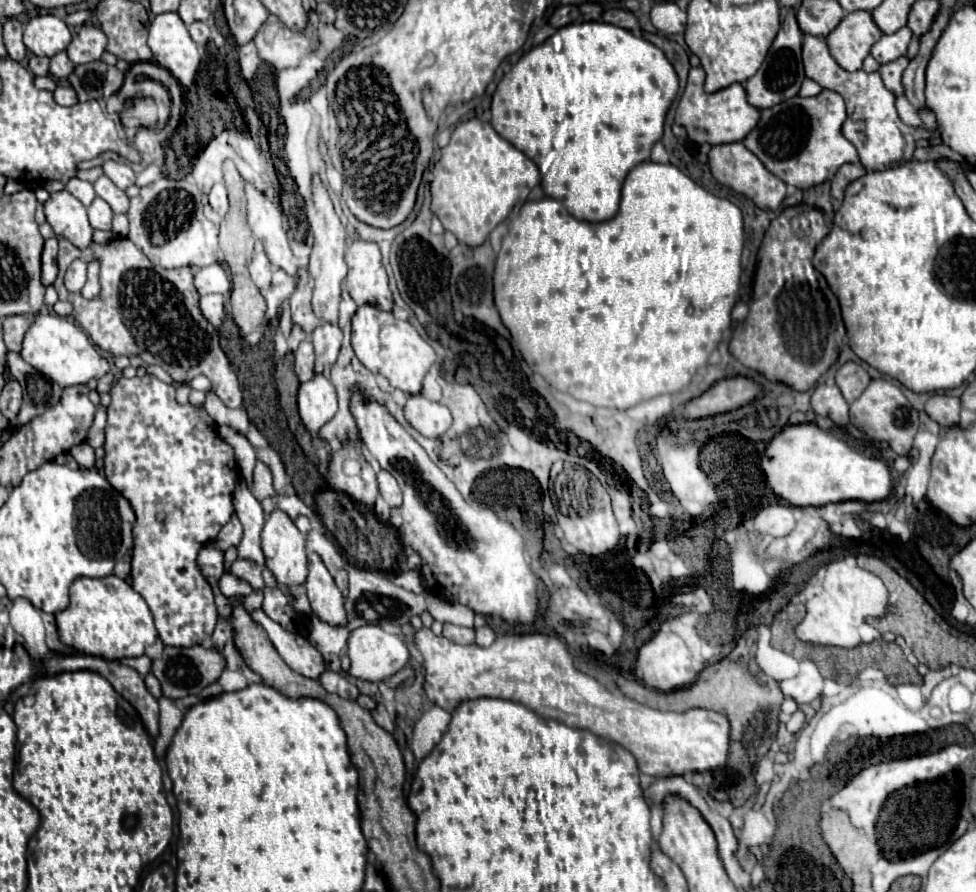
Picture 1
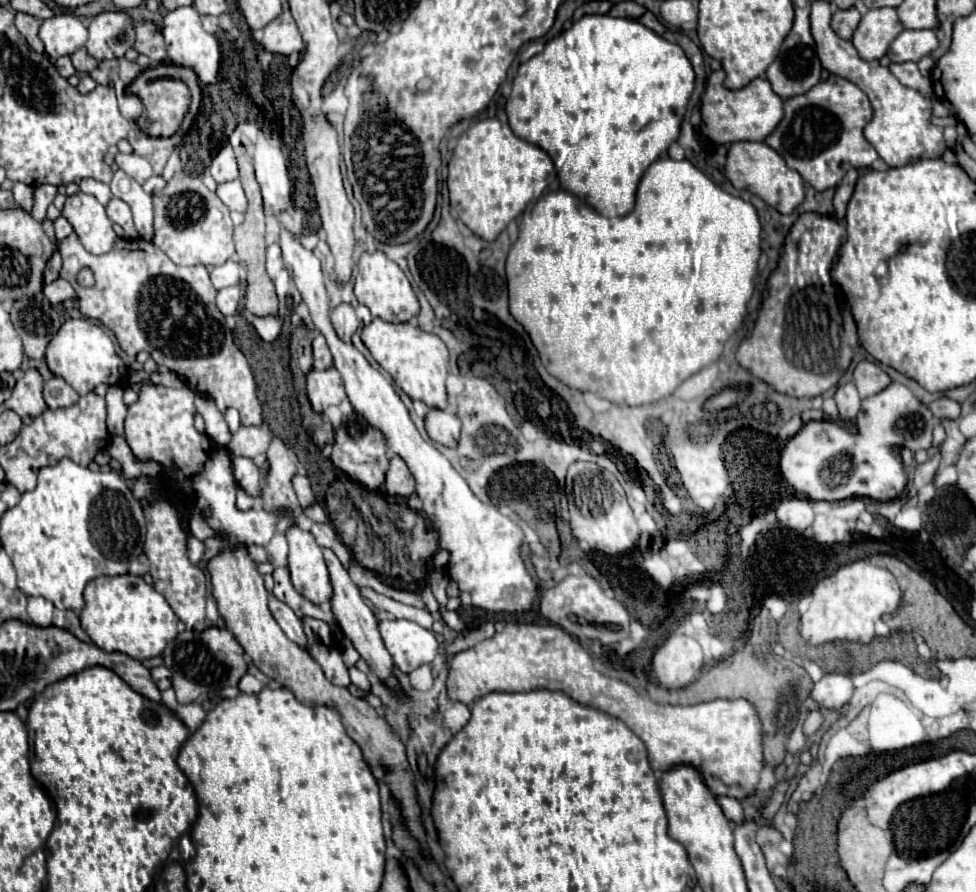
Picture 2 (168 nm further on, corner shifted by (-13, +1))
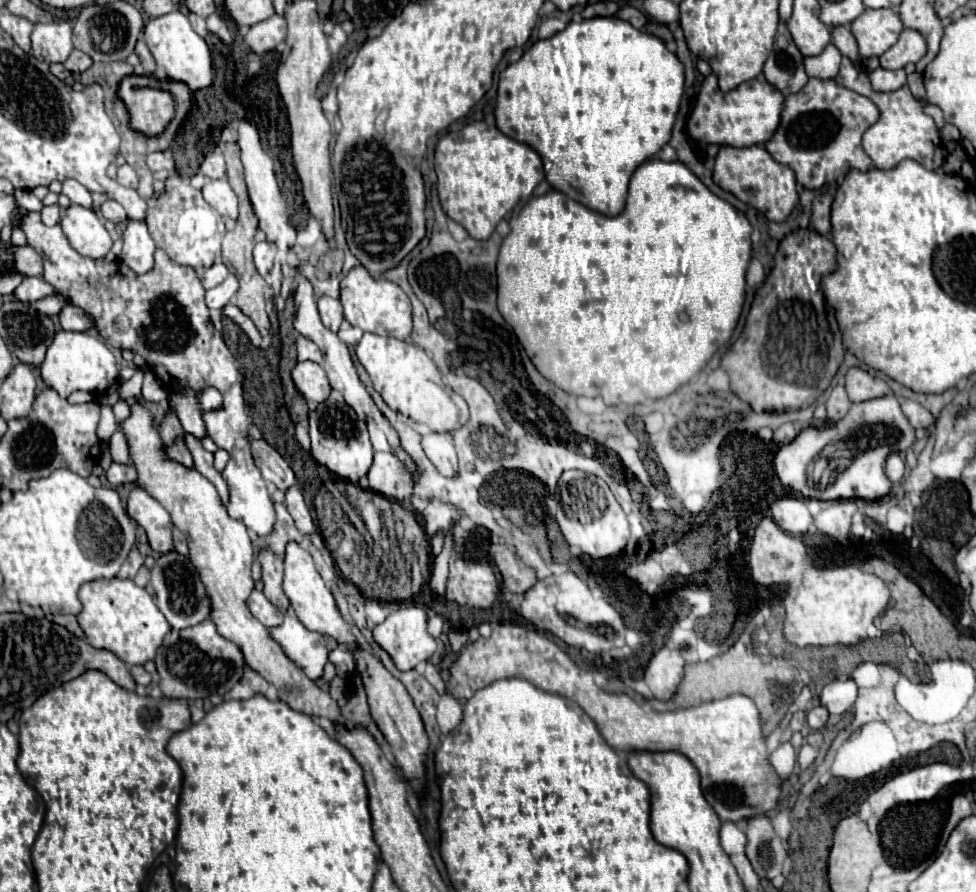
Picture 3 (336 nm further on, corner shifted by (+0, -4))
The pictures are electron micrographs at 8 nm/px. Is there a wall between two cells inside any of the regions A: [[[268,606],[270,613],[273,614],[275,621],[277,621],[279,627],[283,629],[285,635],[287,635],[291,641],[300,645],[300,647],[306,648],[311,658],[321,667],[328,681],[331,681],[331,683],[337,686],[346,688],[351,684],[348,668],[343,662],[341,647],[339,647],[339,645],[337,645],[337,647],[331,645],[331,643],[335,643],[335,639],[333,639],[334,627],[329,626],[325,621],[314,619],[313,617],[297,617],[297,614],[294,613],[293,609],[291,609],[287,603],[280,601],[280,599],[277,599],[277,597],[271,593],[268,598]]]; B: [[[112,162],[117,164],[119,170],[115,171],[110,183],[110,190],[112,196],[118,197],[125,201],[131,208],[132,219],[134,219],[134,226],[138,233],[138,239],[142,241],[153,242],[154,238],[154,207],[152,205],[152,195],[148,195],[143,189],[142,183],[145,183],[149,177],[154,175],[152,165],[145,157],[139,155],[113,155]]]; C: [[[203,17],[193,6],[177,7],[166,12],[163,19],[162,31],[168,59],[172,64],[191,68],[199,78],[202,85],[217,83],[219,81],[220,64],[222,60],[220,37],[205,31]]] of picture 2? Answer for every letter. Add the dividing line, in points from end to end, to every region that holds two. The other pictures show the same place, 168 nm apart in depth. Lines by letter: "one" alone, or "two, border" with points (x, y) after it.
A: two, border (301, 618), (301, 627), (306, 647)
B: two, border (119, 169), (124, 170), (141, 184)
C: one

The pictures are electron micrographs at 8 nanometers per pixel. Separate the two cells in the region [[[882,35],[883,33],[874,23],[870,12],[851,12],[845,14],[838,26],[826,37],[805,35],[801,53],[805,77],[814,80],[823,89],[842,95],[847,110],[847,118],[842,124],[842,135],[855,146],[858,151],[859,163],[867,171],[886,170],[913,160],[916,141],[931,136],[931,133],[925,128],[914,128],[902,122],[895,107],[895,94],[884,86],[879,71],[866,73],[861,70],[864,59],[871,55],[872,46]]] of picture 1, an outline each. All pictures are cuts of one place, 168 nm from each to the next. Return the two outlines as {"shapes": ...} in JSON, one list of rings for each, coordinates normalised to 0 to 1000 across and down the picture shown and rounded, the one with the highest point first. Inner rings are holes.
{"shapes":[[[[878,12],[866,16],[862,25],[845,41],[848,57],[858,72],[868,81],[877,81],[883,76],[885,66],[892,62],[893,52],[905,37],[893,21],[893,16],[887,12]]],[[[825,39],[821,62],[825,86],[834,90],[843,100],[863,107],[868,123],[863,151],[876,164],[880,183],[886,191],[908,191],[935,179],[939,158],[953,155],[954,149],[948,143],[936,143],[924,137],[917,120],[917,105],[906,96],[901,80],[887,82],[881,77],[868,81],[852,65],[845,41]]]]}

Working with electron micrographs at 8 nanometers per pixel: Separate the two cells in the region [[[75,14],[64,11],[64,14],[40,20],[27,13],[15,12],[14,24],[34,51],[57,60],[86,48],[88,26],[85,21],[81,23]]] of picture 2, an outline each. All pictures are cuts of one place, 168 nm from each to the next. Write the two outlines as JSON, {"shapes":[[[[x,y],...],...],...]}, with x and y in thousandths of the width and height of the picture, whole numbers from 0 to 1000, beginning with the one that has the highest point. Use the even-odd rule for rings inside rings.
{"shapes":[[[[66,12],[48,22],[43,22],[40,41],[45,49],[45,61],[52,67],[75,62],[83,54],[88,54],[90,43],[89,26],[83,26],[77,13]]],[[[15,13],[14,27],[22,40],[26,41],[32,54],[40,61],[45,61],[45,49],[40,41],[43,22],[24,13]]]]}

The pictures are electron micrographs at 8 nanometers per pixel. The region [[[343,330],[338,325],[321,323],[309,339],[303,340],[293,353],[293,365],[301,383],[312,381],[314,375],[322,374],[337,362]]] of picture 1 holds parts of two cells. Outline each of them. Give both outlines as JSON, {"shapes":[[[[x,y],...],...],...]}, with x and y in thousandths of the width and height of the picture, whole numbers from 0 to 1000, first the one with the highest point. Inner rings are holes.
{"shapes":[[[[329,362],[317,376],[317,382],[323,396],[323,420],[330,419],[334,413],[340,413],[345,406],[351,386],[351,370],[346,364]]],[[[317,380],[310,381],[305,387],[300,398],[302,417],[308,429],[320,427],[322,424],[323,396]]]]}

